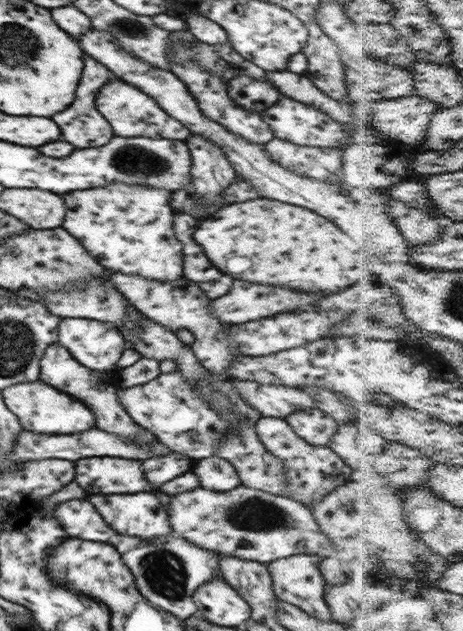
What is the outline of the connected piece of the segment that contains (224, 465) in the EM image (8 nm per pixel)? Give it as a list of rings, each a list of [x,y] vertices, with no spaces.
[[[219,457],[197,461],[193,473],[201,481],[200,486],[211,491],[229,491],[241,484],[235,467]]]

